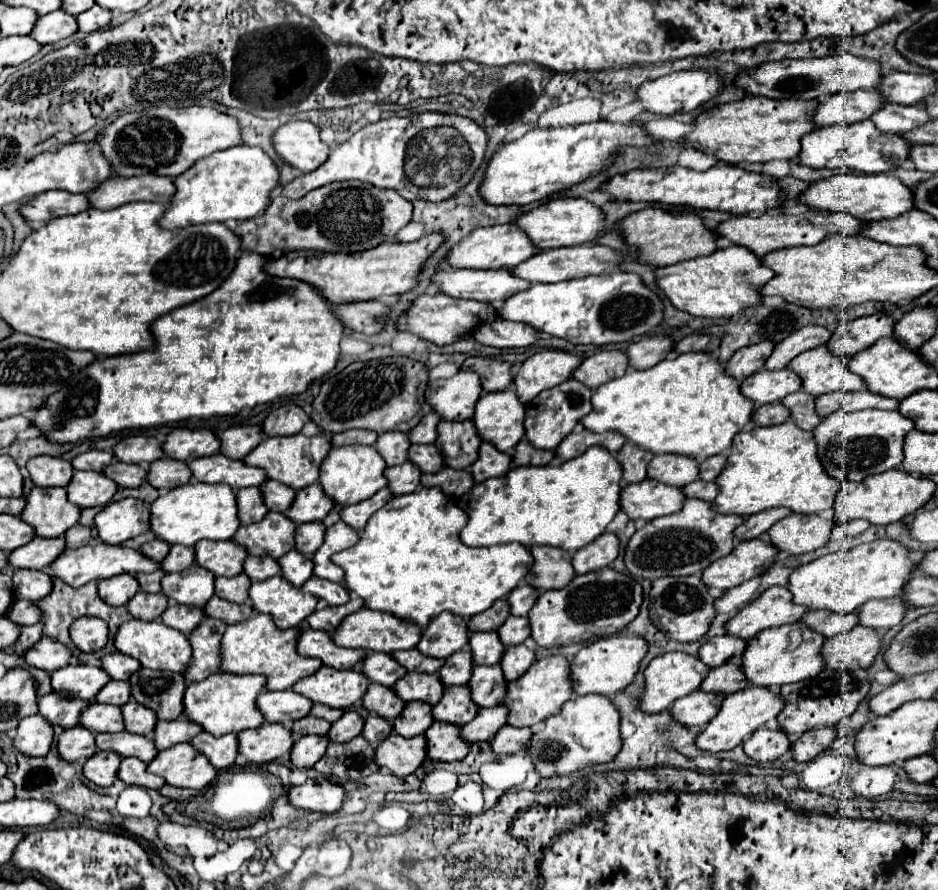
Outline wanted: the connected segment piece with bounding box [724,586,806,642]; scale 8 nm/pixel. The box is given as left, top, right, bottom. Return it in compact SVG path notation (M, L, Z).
M770 586L756 600L744 606L732 620L728 620L724 628L726 634L738 636L748 642L758 632L766 628L794 624L804 614L806 608L790 602L790 592L786 590L786 586Z

